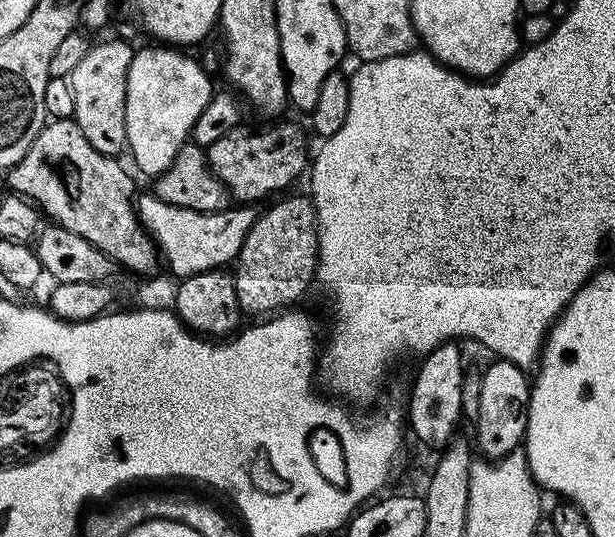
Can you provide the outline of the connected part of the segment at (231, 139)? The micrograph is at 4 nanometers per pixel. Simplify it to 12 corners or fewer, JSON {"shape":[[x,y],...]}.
{"shape":[[290,121],[205,146],[235,202],[265,202],[307,172]]}

